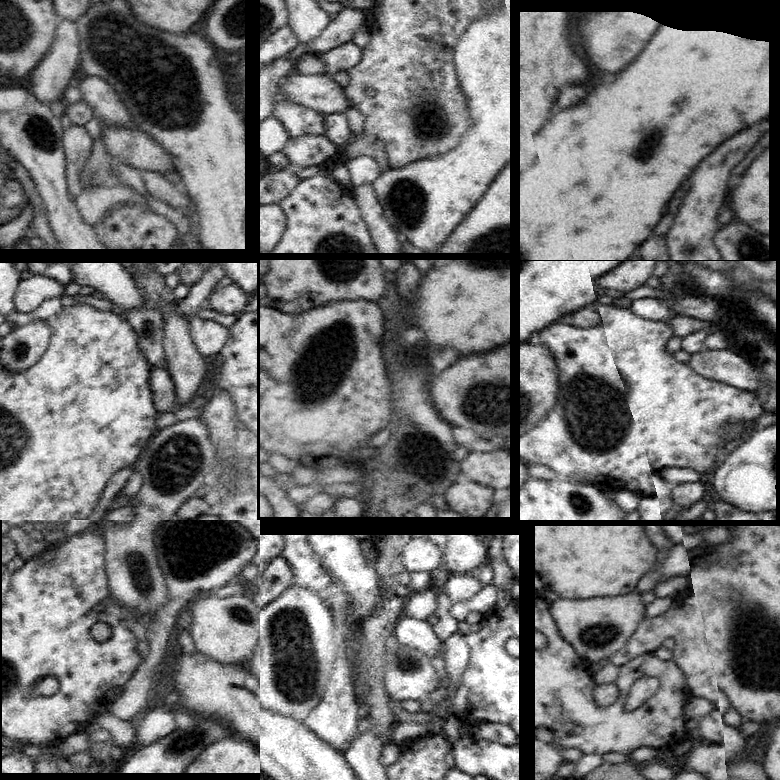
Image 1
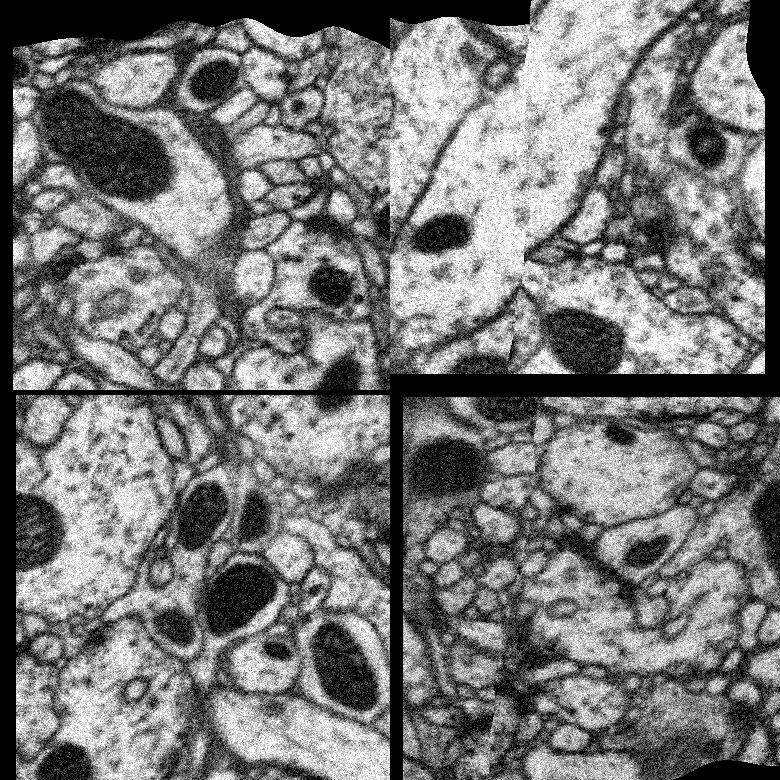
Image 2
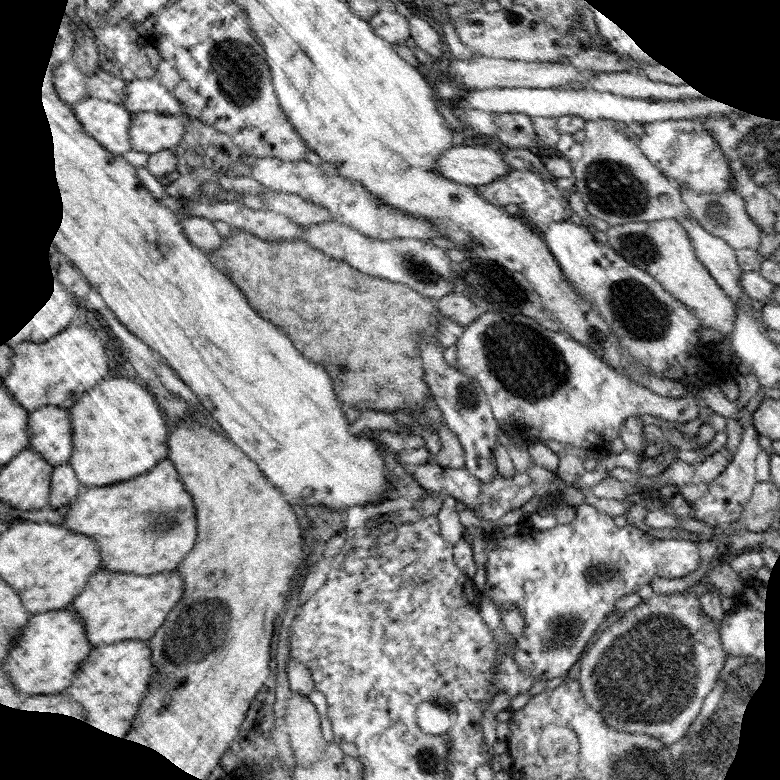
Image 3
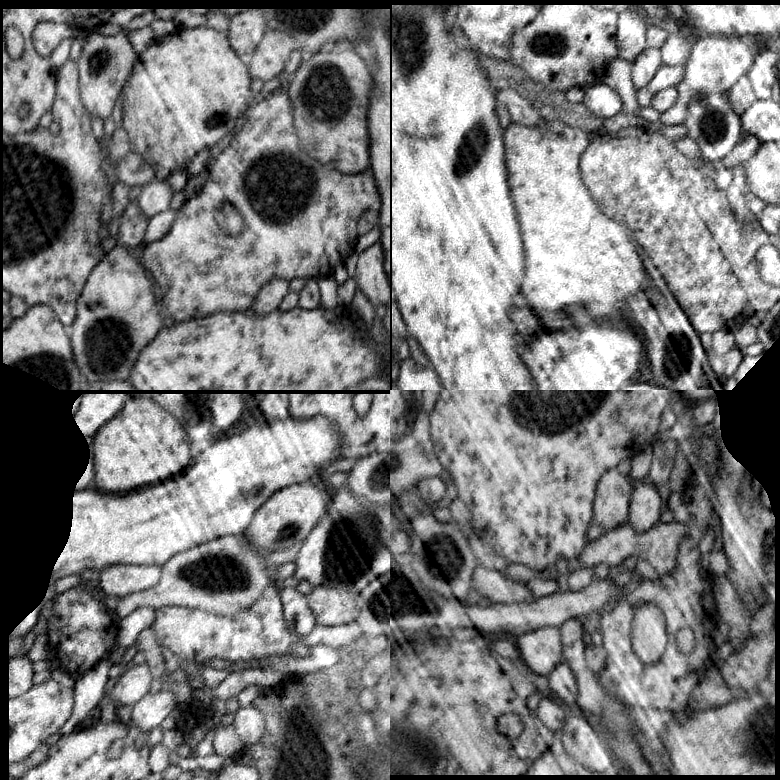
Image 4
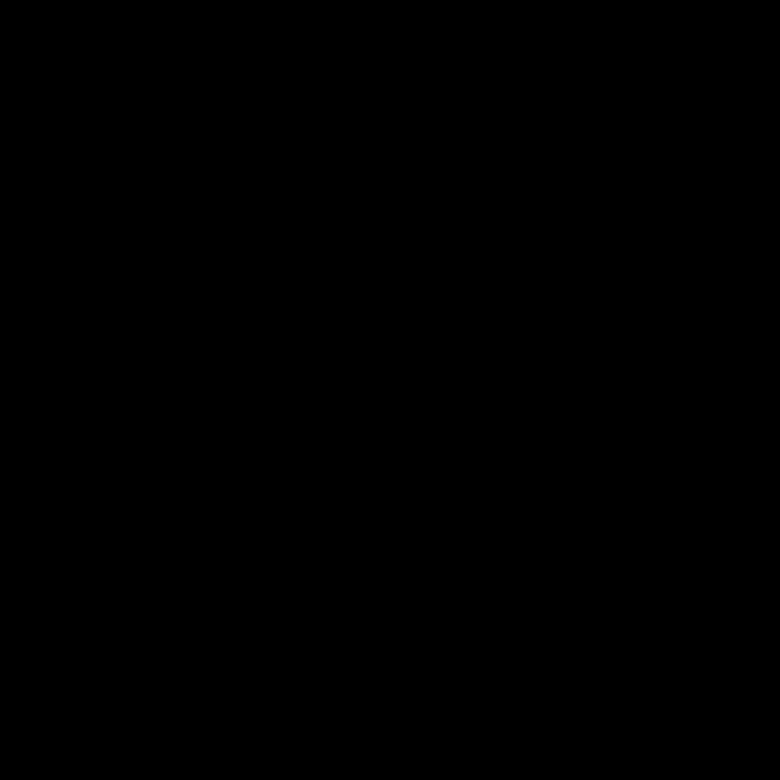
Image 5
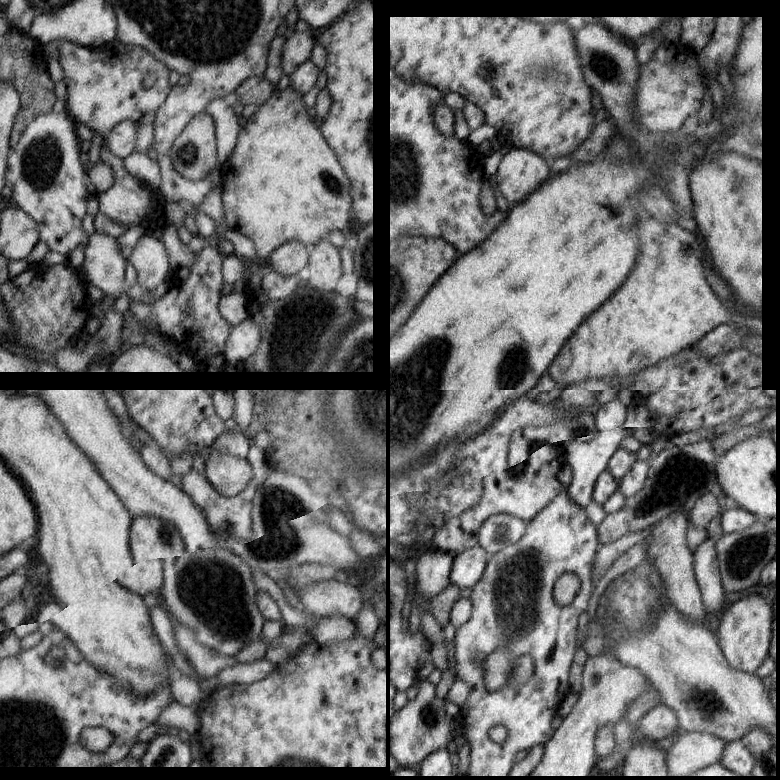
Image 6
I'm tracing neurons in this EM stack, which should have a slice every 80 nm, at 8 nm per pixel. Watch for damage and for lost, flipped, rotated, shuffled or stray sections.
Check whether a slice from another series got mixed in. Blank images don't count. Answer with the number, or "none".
3

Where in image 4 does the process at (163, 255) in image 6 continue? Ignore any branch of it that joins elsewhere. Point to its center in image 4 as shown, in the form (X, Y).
(148, 712)

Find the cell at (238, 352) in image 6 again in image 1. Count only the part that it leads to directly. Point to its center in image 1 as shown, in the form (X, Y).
(418, 554)

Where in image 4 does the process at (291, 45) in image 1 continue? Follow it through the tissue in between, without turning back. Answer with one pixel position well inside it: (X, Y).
(762, 72)

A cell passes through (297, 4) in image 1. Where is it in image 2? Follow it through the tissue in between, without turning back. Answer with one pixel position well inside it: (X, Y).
(266, 75)

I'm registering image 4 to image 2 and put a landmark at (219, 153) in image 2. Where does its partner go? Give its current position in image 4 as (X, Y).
(728, 39)

